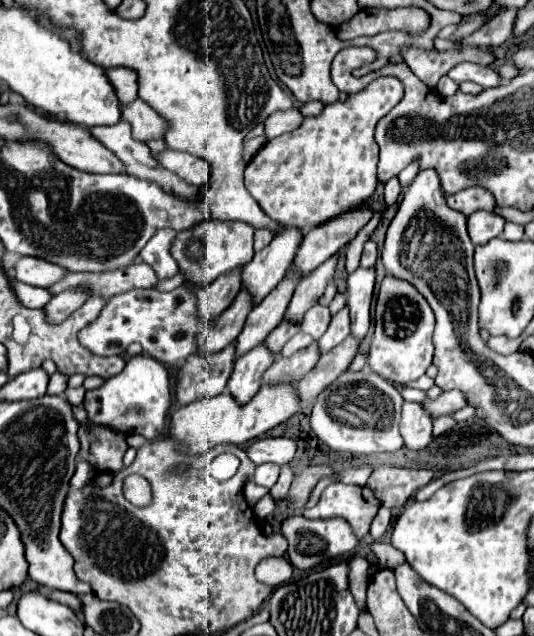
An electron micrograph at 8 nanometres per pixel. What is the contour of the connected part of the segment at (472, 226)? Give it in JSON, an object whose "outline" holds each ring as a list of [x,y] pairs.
{"outline":[[[477,210],[467,218],[469,238],[473,240],[475,246],[487,244],[489,240],[501,236],[503,224],[505,224],[505,220],[501,216],[493,214],[493,212],[487,212],[487,210]]]}

